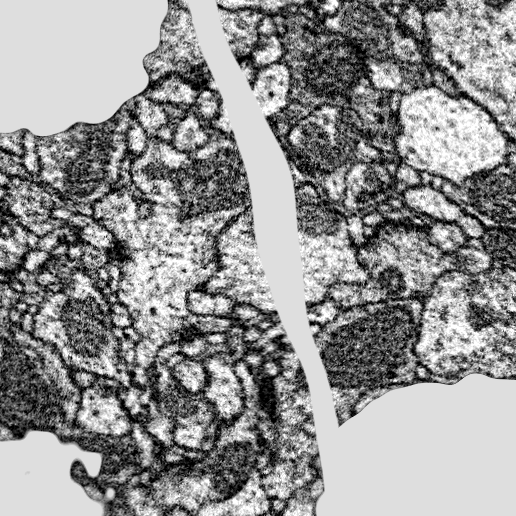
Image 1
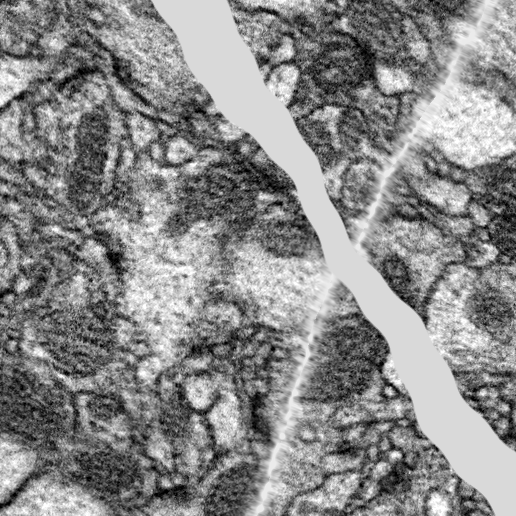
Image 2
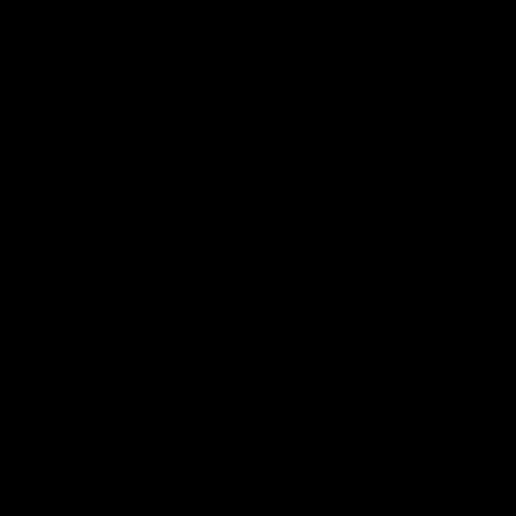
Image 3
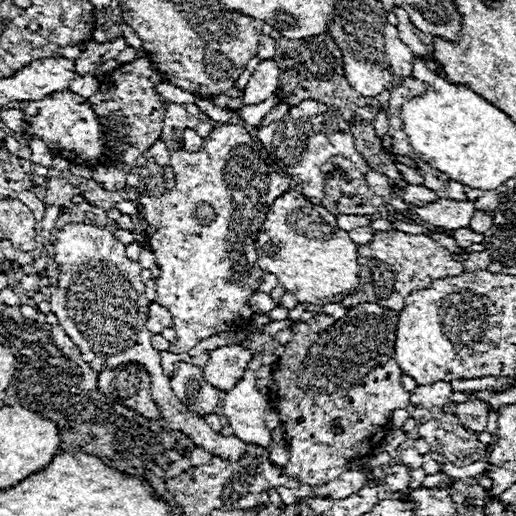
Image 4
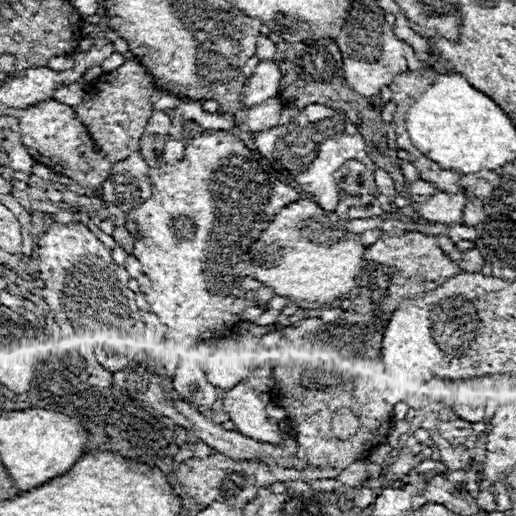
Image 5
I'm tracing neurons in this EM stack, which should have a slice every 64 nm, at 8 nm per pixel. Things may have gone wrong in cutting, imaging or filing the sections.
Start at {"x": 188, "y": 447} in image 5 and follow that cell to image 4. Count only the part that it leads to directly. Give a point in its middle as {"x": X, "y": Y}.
{"x": 183, "y": 465}

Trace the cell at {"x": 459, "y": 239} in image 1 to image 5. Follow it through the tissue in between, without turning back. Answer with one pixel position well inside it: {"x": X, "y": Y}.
{"x": 458, "y": 233}

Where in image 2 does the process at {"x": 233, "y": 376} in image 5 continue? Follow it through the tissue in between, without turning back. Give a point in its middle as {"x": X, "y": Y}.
{"x": 198, "y": 392}

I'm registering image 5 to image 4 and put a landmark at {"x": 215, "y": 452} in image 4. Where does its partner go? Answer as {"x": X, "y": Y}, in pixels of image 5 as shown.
{"x": 214, "y": 445}

